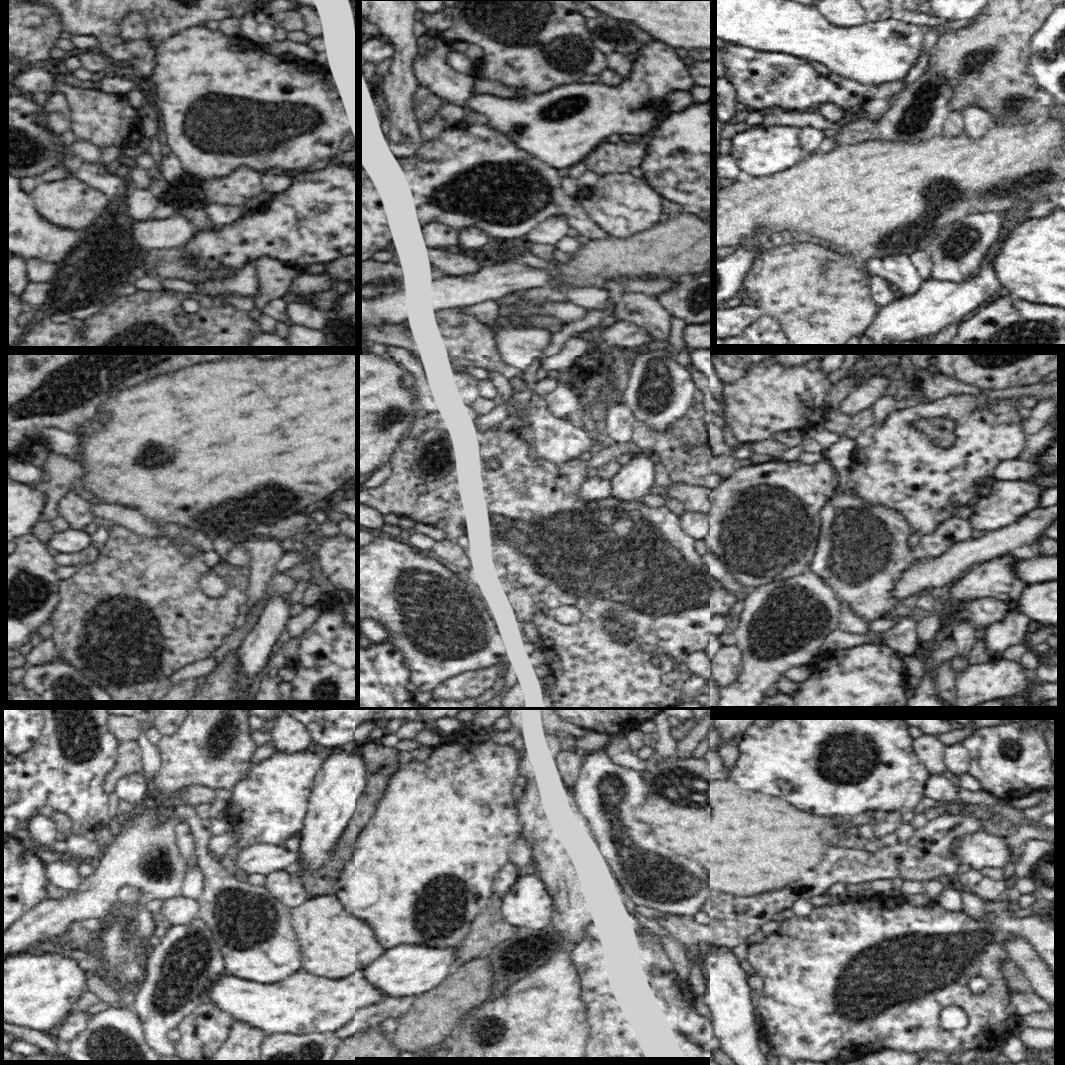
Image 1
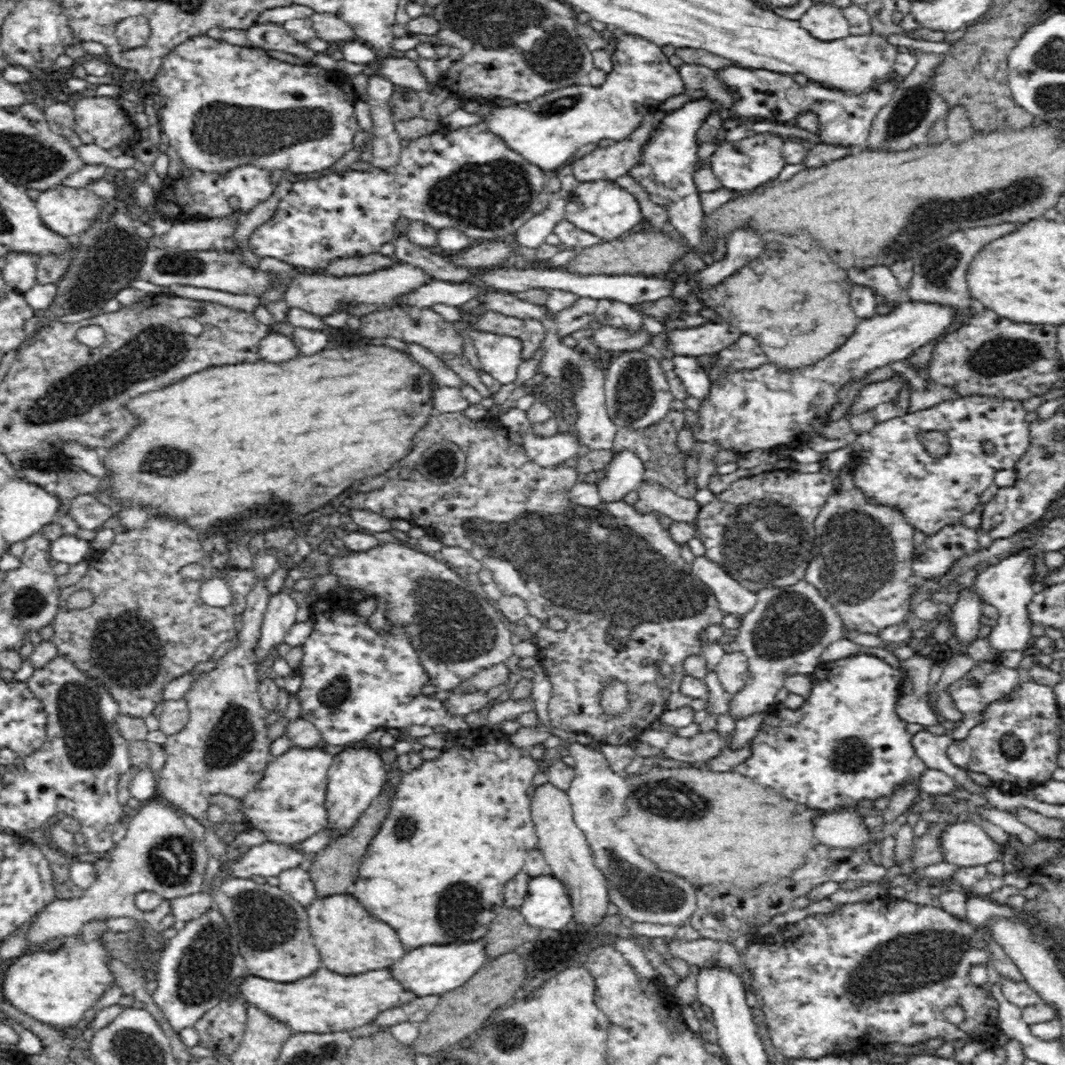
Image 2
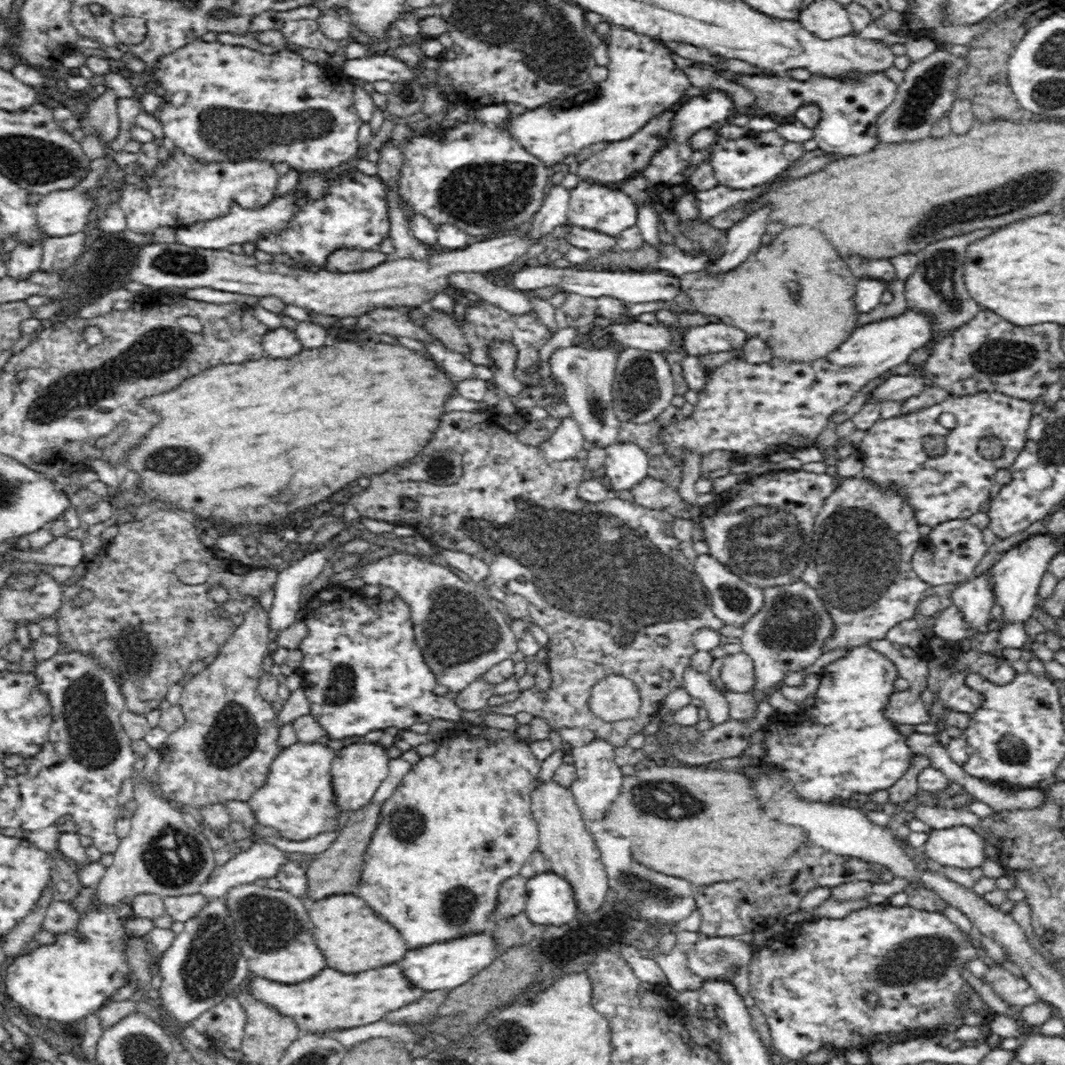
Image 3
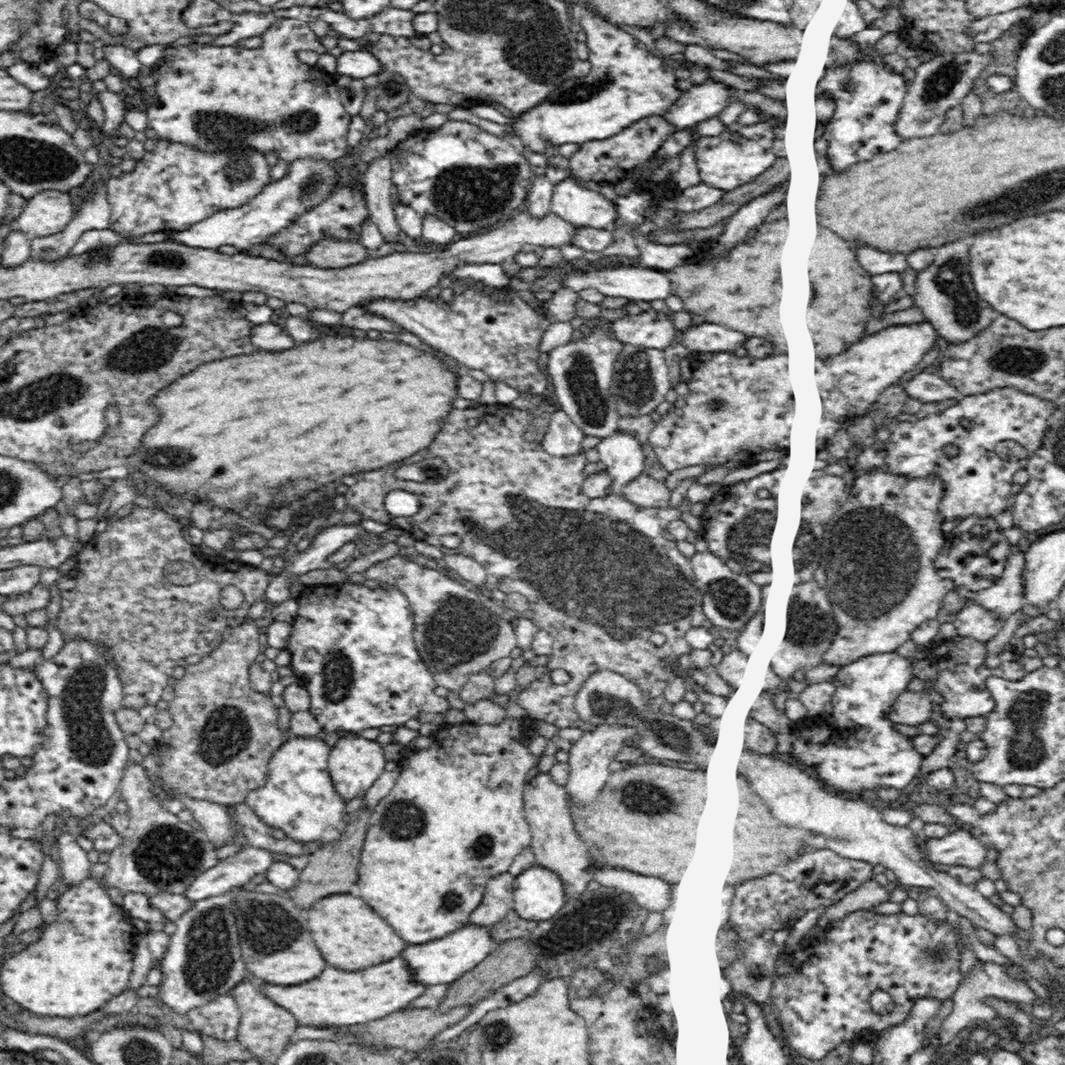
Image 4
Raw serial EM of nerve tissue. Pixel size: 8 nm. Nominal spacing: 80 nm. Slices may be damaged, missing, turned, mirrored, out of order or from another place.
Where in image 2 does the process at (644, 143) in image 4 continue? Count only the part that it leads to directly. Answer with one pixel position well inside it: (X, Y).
(609, 163)

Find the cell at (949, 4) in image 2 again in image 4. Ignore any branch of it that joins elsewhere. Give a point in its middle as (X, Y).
(983, 1)

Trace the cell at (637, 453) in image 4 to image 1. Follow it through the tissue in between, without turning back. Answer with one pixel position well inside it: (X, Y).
(635, 480)

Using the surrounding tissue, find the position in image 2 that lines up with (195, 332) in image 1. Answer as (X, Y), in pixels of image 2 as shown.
(201, 337)

